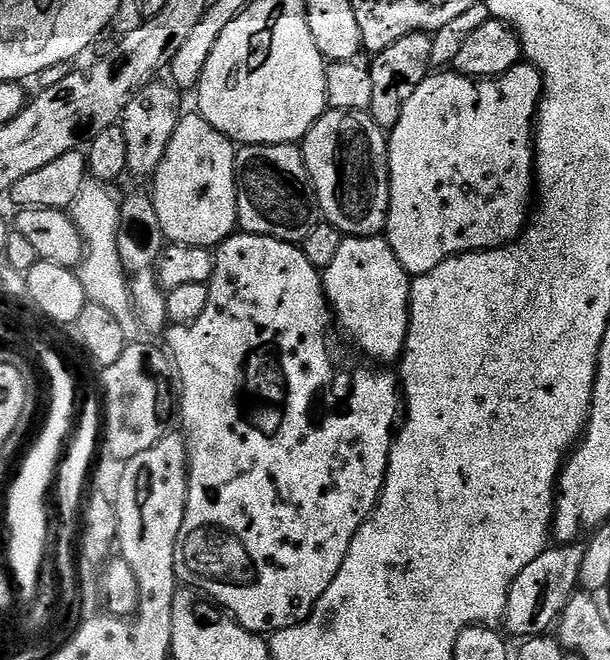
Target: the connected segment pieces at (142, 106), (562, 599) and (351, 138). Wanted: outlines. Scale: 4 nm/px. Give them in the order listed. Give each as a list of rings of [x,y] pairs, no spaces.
[[[168,82],[160,83],[147,84],[130,102],[130,106],[126,106],[122,117],[122,127],[126,134],[128,172],[131,175],[155,177],[158,166],[166,154],[166,146],[170,146],[170,138],[174,138],[174,130],[182,115],[181,89]]]
[[[582,542],[550,546],[522,570],[511,584],[507,598],[504,626],[512,635],[519,638],[543,635],[557,623],[566,605],[577,593],[586,548],[587,545]]]
[[[329,110],[321,116],[319,122],[313,126],[308,135],[302,141],[302,151],[304,153],[304,161],[308,167],[308,173],[312,179],[312,185],[316,191],[316,197],[320,203],[320,211],[323,219],[329,224],[333,224],[344,233],[345,237],[349,236],[378,236],[381,235],[388,227],[388,207],[390,206],[390,182],[388,181],[388,136],[385,129],[378,127],[372,121],[368,112],[337,112]]]

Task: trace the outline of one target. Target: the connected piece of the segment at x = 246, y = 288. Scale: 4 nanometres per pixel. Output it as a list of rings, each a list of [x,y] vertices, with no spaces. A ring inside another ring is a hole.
[[[241,231],[229,236],[215,249],[214,255],[216,269],[207,283],[210,302],[202,318],[193,324],[172,324],[166,332],[167,351],[175,371],[180,371],[178,420],[184,423],[182,432],[189,446],[188,501],[174,550],[174,570],[181,585],[199,590],[223,611],[225,608],[228,611],[225,613],[247,632],[271,634],[298,626],[311,614],[318,598],[326,594],[330,582],[334,582],[338,570],[342,570],[354,534],[358,534],[362,522],[366,522],[380,501],[397,427],[396,411],[402,408],[402,392],[397,377],[393,373],[392,377],[388,370],[375,372],[372,368],[360,368],[349,380],[344,376],[336,380],[336,364],[328,353],[328,326],[332,324],[332,312],[324,293],[321,269],[315,268],[310,258],[306,258],[303,247]]]

